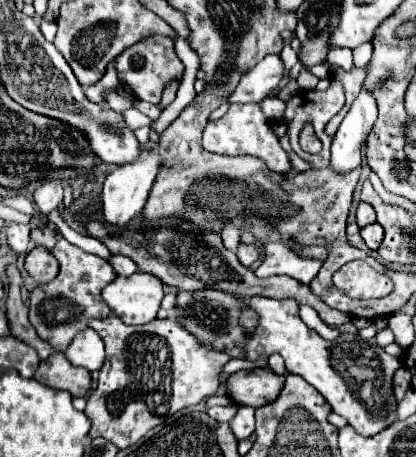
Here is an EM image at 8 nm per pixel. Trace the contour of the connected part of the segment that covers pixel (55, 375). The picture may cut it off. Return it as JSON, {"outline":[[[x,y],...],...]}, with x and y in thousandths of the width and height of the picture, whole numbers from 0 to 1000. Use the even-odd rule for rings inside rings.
{"outline":[[[127,768],[118,786],[99,790],[84,829],[127,851],[156,851],[175,869],[204,869],[219,851],[219,816],[200,803],[180,803],[151,772]]]}

